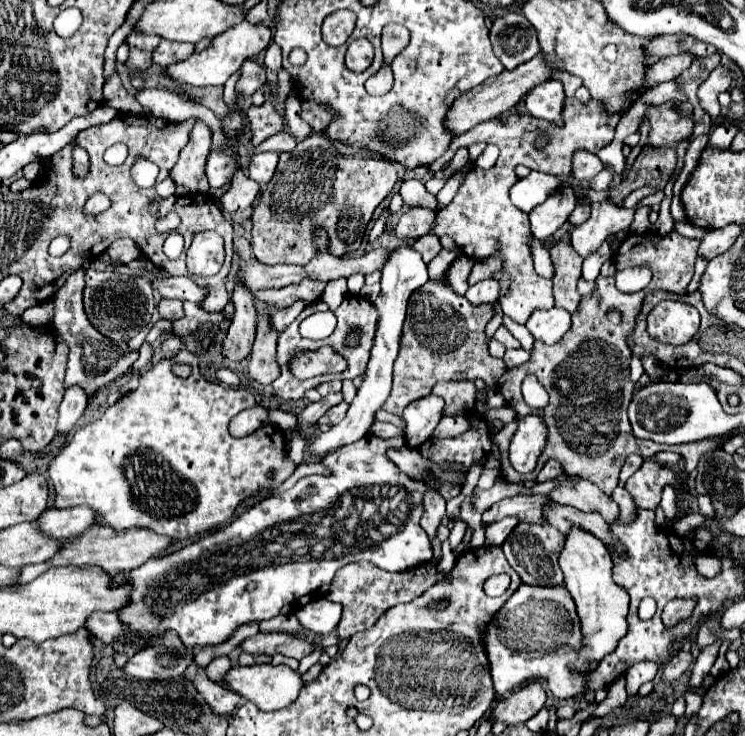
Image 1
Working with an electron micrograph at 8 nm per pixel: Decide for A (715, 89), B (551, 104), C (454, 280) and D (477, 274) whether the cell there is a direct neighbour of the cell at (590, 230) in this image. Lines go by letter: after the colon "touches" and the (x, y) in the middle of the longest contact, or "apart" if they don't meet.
A: apart
B: apart
C: apart
D: apart

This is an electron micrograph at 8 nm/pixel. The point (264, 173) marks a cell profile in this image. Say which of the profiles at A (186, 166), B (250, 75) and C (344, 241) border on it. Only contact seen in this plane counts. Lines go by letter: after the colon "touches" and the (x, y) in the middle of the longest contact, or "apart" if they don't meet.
A: apart
B: apart
C: touches (273, 173)

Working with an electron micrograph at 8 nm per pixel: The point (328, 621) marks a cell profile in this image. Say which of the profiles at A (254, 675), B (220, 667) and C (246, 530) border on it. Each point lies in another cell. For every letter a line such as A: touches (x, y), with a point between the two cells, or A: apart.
A: apart
B: apart
C: touches (308, 602)

